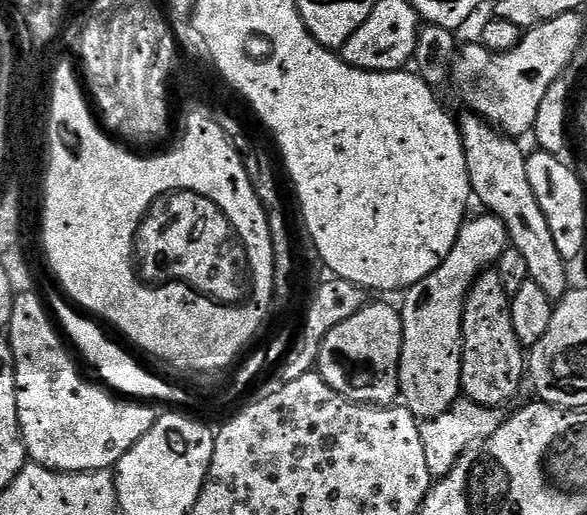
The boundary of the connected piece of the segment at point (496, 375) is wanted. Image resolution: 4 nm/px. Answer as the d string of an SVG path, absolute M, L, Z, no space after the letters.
M485 270L472 283L470 294L462 314L462 378L460 386L463 395L482 408L503 409L526 384L526 349L514 334L514 322L510 318L512 309L508 291L502 286L495 270Z

